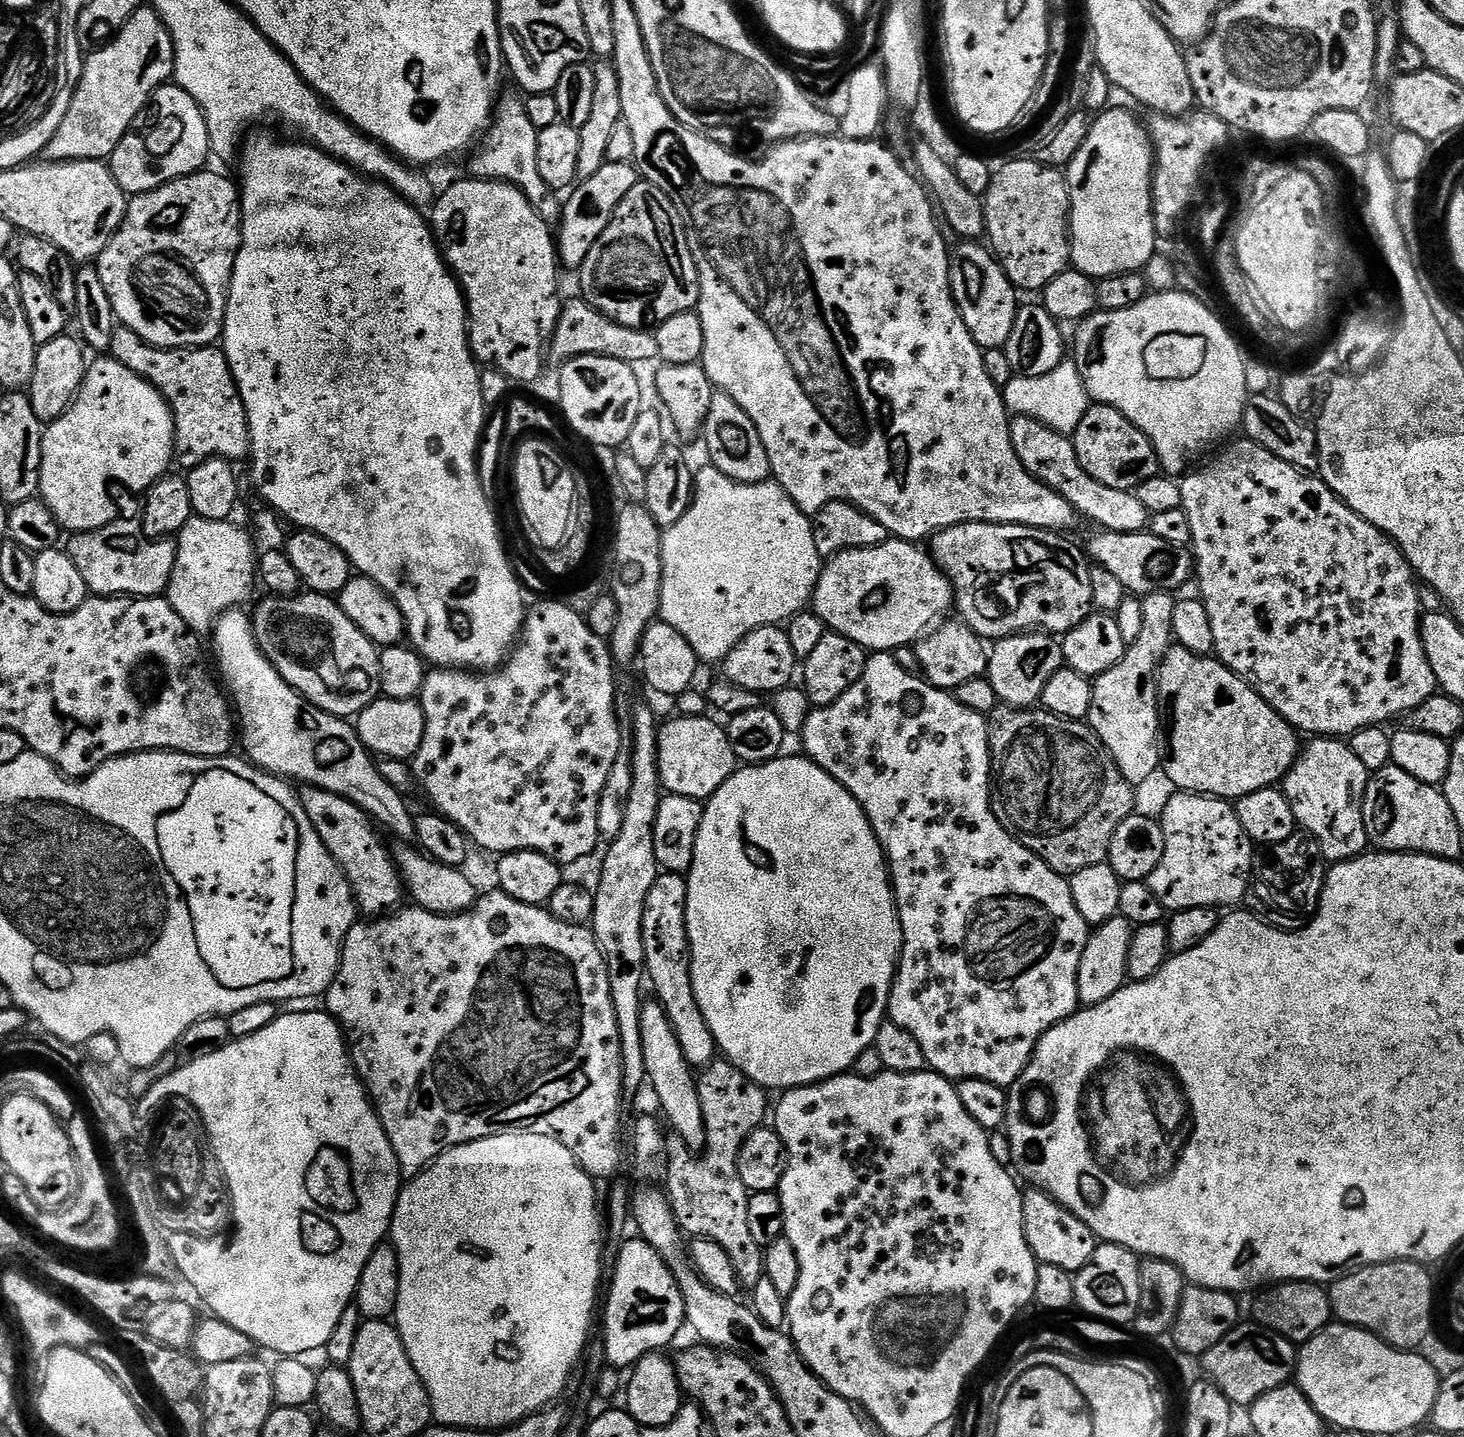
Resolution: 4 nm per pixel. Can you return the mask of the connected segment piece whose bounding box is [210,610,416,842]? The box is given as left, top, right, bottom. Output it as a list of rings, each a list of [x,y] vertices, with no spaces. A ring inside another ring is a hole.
[[[247,611],[224,613],[212,629],[210,639],[220,667],[219,679],[238,717],[238,740],[244,743],[243,755],[255,767],[289,782],[301,780],[301,785],[330,790],[354,802],[385,833],[393,832],[397,841],[408,842],[415,837],[414,812],[404,801],[405,793],[394,790],[378,774],[373,757],[347,719],[318,710],[318,706],[294,691],[277,674],[256,641]]]

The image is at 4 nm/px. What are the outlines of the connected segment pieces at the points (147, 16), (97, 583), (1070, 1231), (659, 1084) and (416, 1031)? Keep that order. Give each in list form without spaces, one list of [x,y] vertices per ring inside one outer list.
[[[139,8],[113,36],[116,37],[105,48],[85,59],[70,110],[66,110],[62,126],[58,126],[58,134],[44,147],[45,161],[107,161],[118,142],[122,142],[126,130],[130,130],[134,118],[138,118],[148,104],[148,99],[172,80],[174,42],[155,8]]]
[[[117,518],[104,528],[82,532],[66,545],[68,557],[78,566],[82,582],[97,596],[160,596],[170,582],[176,561],[176,545],[171,539],[149,540],[139,523]]]
[[[1029,1187],[1024,1192],[1022,1218],[1026,1242],[1040,1264],[1058,1266],[1075,1274],[1082,1270],[1082,1266],[1086,1266],[1086,1262],[1090,1262],[1098,1243],[1096,1235],[1090,1230],[1090,1226],[1086,1226],[1077,1216],[1066,1211],[1048,1193]]]
[[[658,1002],[651,1003],[645,1003],[641,1009],[642,1055],[647,1083],[650,1088],[652,1086],[652,1092],[664,1111],[666,1124],[668,1119],[667,1127],[676,1131],[675,1135],[684,1143],[685,1149],[703,1149],[708,1139],[704,1133],[702,1104],[696,1090],[697,1077],[682,1054],[682,1046],[678,1046],[678,1036],[674,1034],[674,1026],[670,1026],[670,1018],[666,1018],[666,1010]]]
[[[499,890],[488,892],[485,896],[483,893],[469,911],[456,915],[440,915],[417,906],[409,907],[401,907],[391,914],[364,922],[368,924],[353,924],[344,939],[340,968],[326,993],[326,1011],[344,1030],[352,1067],[360,1077],[372,1107],[380,1116],[390,1138],[390,1146],[394,1146],[401,1173],[408,1178],[416,1176],[443,1152],[449,1152],[460,1144],[507,1132],[537,1132],[543,1136],[558,1134],[566,1150],[574,1154],[589,1176],[597,1181],[611,1181],[620,1168],[623,1060],[620,1057],[619,1028],[611,1001],[607,966],[591,927],[562,922],[547,907],[523,904]]]

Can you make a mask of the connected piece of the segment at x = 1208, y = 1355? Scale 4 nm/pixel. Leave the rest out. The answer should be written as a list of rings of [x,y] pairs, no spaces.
[[[1241,1322],[1218,1342],[1218,1346],[1204,1353],[1202,1363],[1208,1371],[1207,1379],[1220,1387],[1233,1406],[1250,1406],[1262,1398],[1262,1394],[1289,1383],[1296,1371],[1297,1359],[1297,1345],[1255,1322]]]

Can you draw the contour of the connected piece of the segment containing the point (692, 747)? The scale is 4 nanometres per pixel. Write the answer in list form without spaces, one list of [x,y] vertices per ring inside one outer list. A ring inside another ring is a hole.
[[[677,715],[676,720],[668,720],[659,725],[657,734],[657,766],[660,775],[660,787],[665,793],[673,796],[685,796],[691,800],[706,802],[736,771],[738,761],[734,750],[730,746],[730,738],[723,727],[720,728],[714,721],[708,720],[707,715],[683,716]]]

